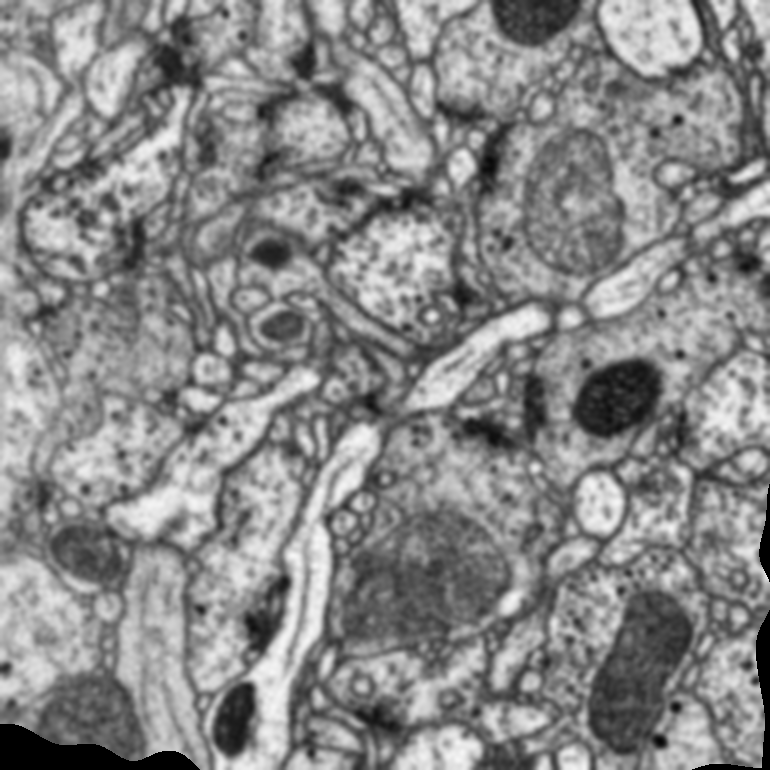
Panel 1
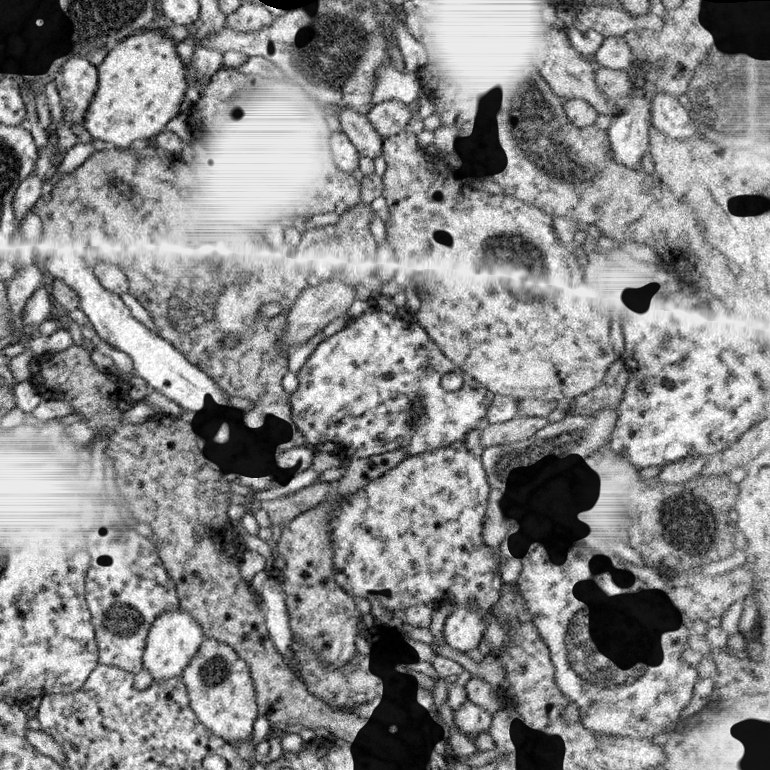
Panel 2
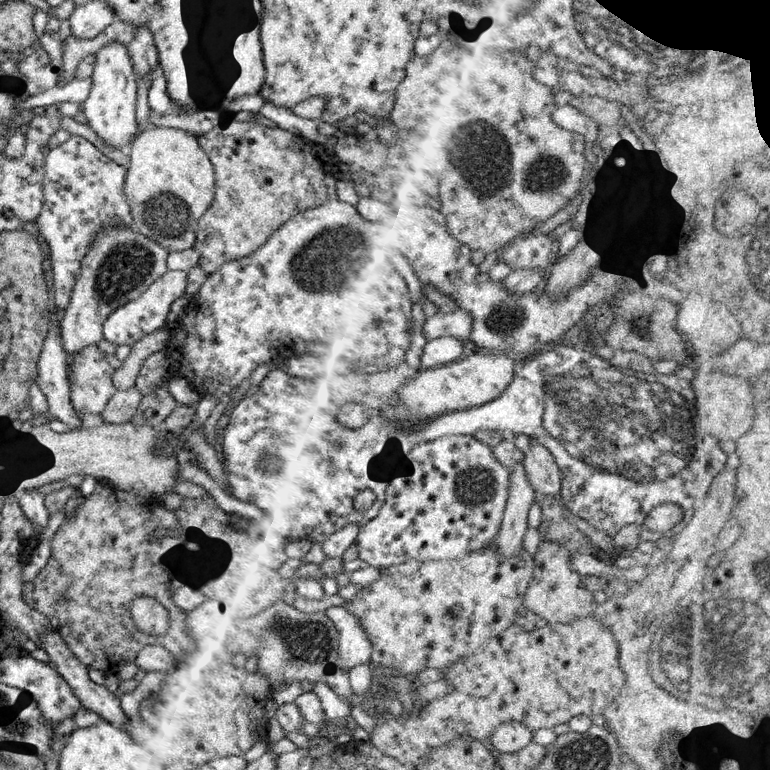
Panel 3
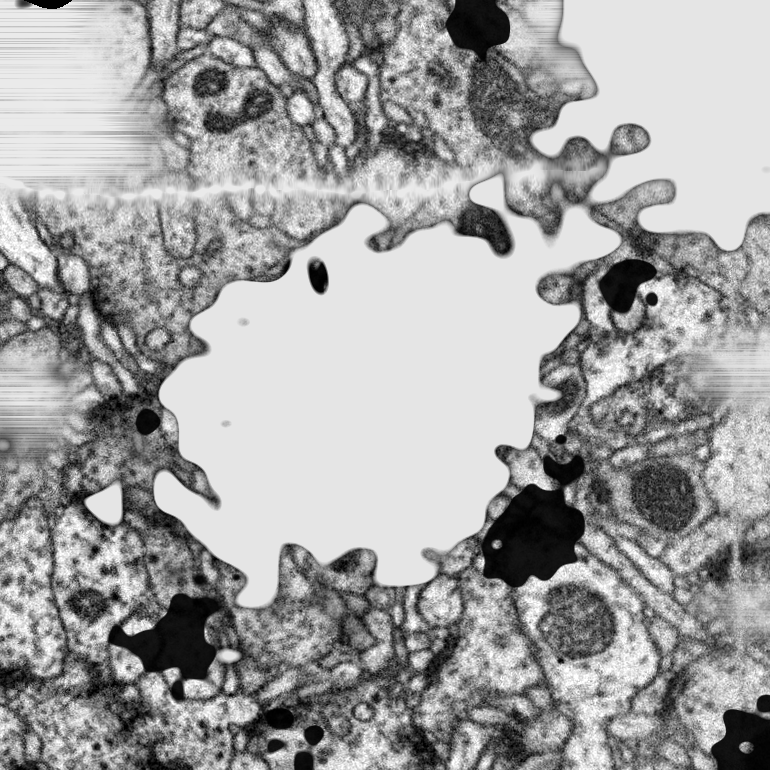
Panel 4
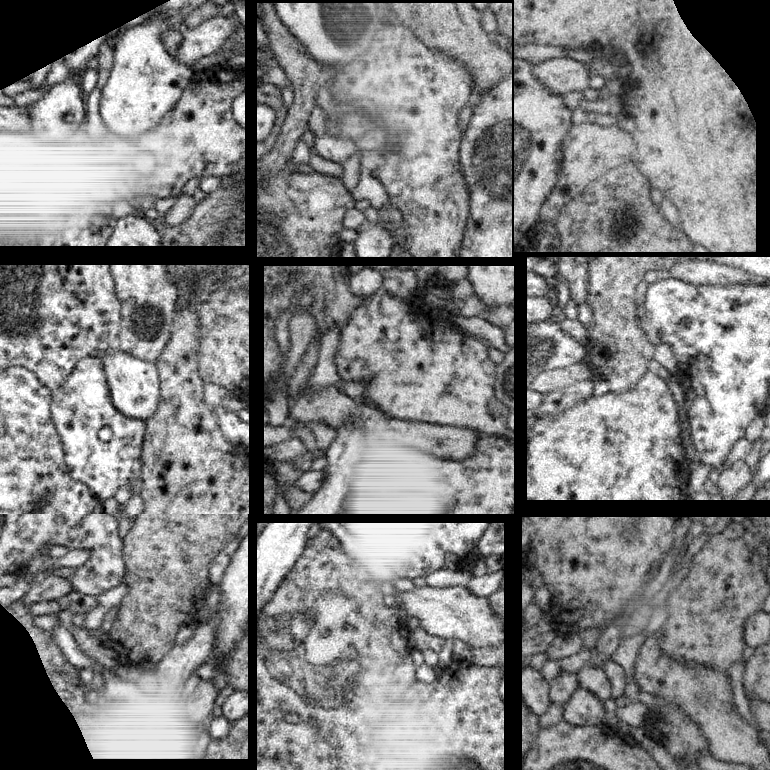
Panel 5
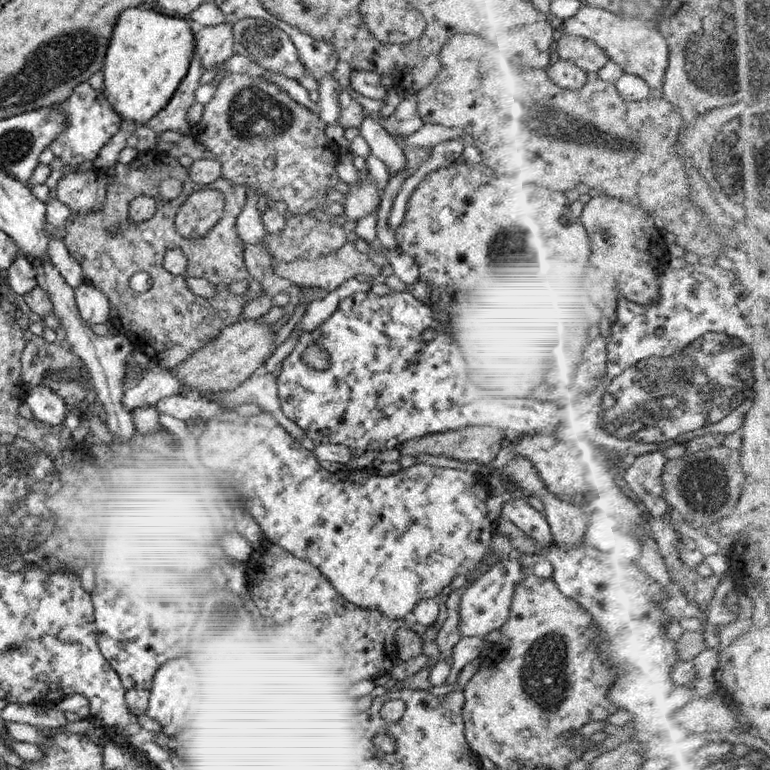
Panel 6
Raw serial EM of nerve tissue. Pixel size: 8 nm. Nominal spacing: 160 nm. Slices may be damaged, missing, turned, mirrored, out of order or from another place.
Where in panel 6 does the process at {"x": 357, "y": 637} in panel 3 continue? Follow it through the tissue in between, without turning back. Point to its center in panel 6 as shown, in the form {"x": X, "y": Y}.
{"x": 380, "y": 144}

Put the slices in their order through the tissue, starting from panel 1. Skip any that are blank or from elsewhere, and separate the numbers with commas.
1, 5, 2, 4, 6, 3

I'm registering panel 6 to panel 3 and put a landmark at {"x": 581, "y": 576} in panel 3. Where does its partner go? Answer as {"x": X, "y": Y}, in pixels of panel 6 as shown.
{"x": 635, "y": 239}

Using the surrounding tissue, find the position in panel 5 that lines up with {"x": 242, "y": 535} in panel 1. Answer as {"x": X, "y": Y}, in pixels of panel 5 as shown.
{"x": 432, "y": 187}

